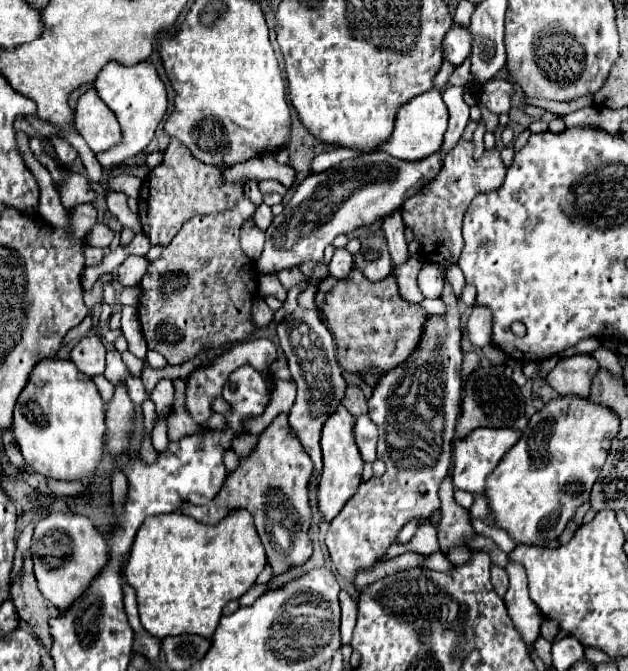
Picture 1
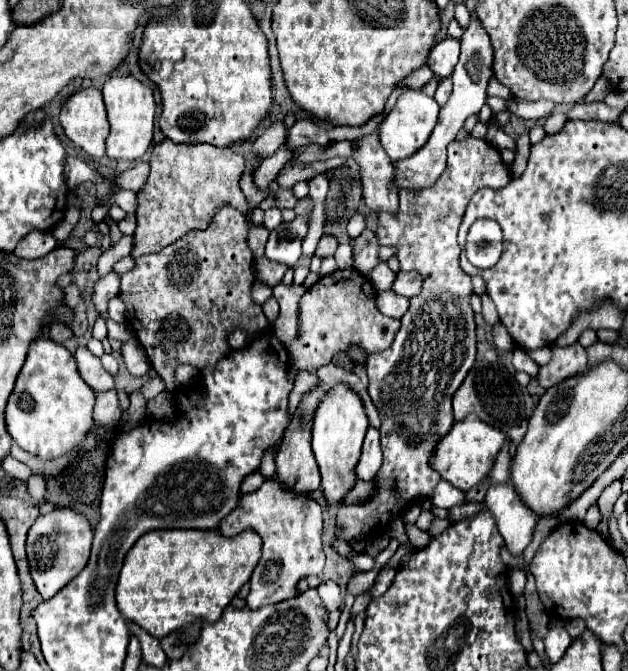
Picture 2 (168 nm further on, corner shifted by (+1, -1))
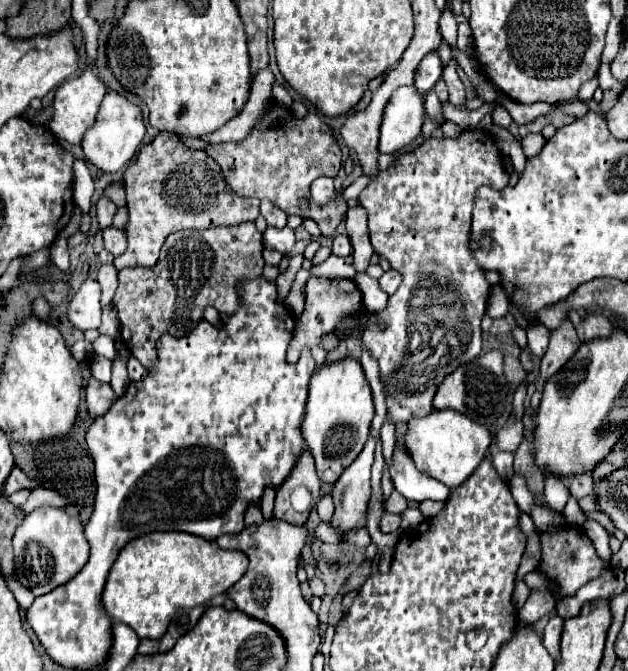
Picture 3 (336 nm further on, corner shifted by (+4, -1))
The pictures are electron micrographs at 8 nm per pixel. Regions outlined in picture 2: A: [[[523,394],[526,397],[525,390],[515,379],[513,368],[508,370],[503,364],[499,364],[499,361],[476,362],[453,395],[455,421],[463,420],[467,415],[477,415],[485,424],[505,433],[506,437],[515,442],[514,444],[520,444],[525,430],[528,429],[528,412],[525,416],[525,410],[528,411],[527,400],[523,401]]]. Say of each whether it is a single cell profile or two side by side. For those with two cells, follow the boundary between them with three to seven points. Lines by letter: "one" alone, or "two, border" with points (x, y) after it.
A: one

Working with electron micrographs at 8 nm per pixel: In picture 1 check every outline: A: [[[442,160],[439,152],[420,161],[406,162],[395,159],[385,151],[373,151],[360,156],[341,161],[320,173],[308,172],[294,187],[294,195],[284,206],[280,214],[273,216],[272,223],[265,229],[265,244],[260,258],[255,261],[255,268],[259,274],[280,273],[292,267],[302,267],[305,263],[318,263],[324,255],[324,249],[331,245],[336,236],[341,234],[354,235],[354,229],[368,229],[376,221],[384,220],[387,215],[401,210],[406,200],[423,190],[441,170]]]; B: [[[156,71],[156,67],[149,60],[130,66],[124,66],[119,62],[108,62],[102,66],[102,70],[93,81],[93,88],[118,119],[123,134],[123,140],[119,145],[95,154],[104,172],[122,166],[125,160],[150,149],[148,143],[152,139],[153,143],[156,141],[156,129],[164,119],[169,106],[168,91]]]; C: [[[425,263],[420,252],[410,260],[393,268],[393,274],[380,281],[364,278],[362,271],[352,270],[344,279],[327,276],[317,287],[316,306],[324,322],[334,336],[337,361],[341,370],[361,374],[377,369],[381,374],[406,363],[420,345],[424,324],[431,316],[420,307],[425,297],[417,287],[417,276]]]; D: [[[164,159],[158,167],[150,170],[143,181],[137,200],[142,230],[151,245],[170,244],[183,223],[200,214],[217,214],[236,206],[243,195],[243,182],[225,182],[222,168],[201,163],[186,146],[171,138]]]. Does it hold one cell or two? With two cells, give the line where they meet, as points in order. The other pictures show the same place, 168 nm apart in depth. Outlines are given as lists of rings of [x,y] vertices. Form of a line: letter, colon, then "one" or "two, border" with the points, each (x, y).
A: one
B: one
C: two, border (393, 274), (400, 293), (407, 300), (419, 303)
D: one

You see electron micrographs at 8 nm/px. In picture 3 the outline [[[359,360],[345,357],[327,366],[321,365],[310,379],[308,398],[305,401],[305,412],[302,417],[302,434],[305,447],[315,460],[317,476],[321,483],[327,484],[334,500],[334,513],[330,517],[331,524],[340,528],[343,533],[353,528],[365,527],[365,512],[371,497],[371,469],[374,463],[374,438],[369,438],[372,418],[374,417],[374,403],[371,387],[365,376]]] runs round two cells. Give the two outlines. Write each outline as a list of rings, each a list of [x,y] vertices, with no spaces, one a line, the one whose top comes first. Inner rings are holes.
[[[345,357],[339,362],[321,365],[310,379],[301,430],[305,447],[315,460],[317,476],[329,487],[336,484],[345,468],[356,460],[369,438],[375,410],[371,387],[360,363]]]
[[[374,438],[366,442],[356,460],[345,468],[329,492],[334,500],[331,524],[343,533],[365,527],[365,512],[371,497],[371,469],[374,463]]]

